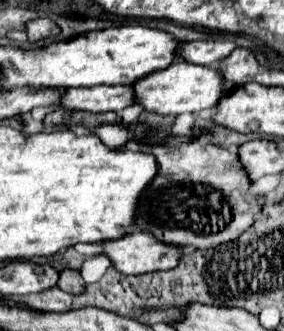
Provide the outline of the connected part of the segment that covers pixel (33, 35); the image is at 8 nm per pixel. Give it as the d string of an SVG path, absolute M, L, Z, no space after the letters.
M36 18L36 20L28 22L26 34L28 34L28 40L30 42L38 42L42 38L60 34L60 26L54 20L50 20L50 18Z

